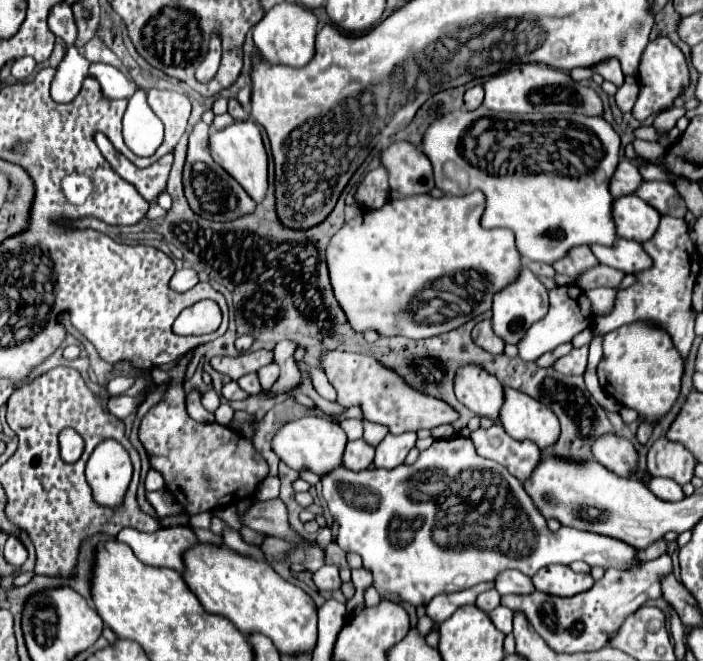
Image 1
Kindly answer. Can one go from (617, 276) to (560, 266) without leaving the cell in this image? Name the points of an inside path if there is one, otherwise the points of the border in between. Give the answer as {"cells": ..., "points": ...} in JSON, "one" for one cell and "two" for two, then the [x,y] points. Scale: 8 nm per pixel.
{"cells":"two","points":[[575,280],[578,277],[580,277],[580,275],[583,275],[583,272],[589,271],[590,269],[592,269],[592,267],[597,267],[601,264]]}

